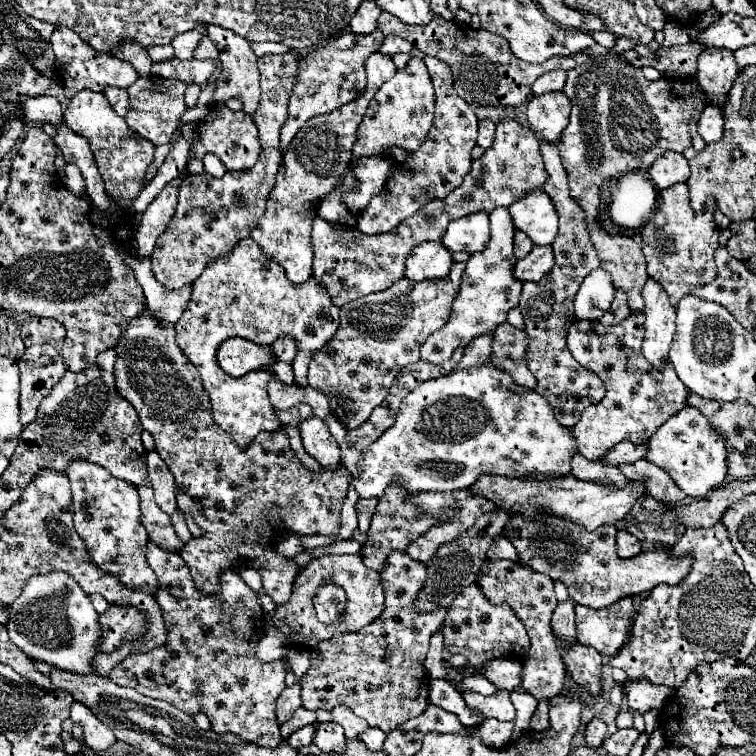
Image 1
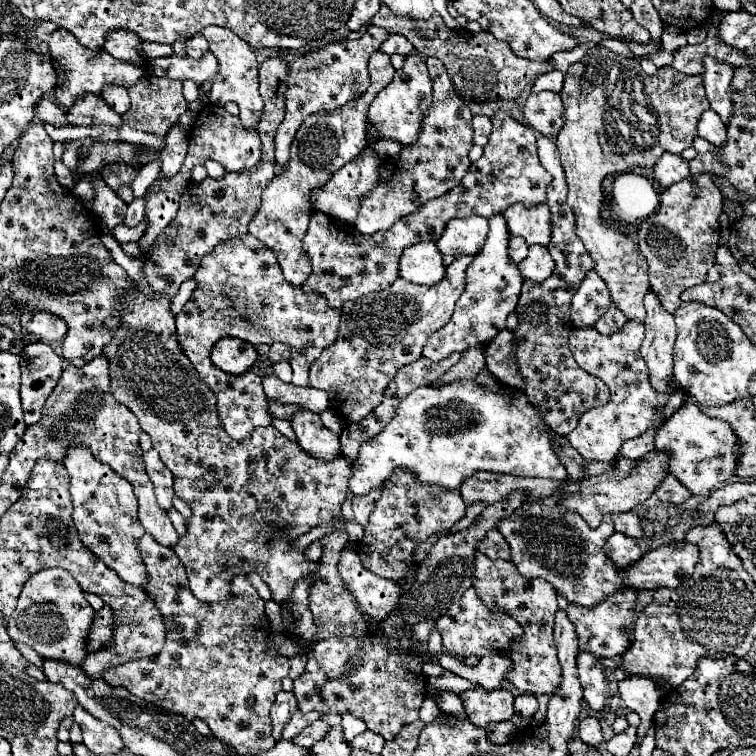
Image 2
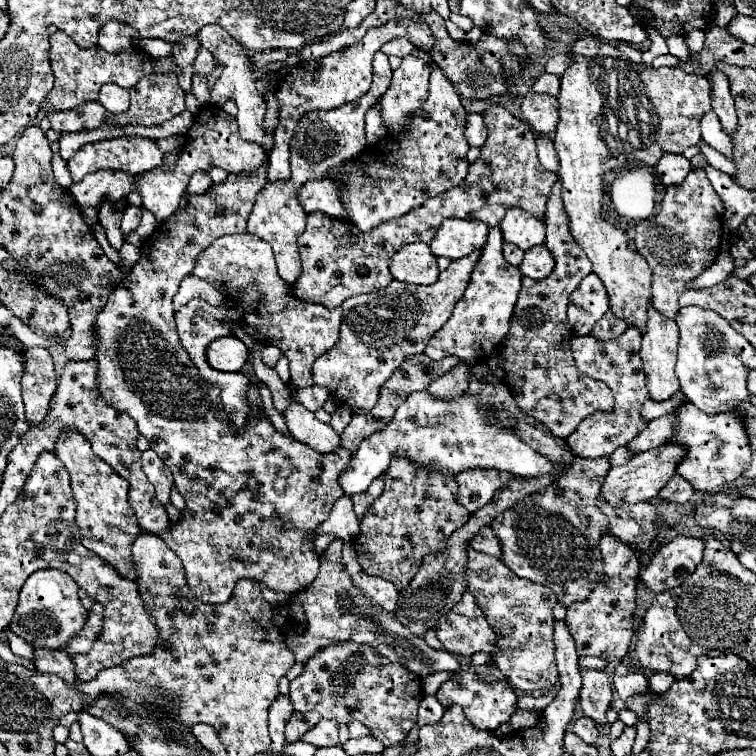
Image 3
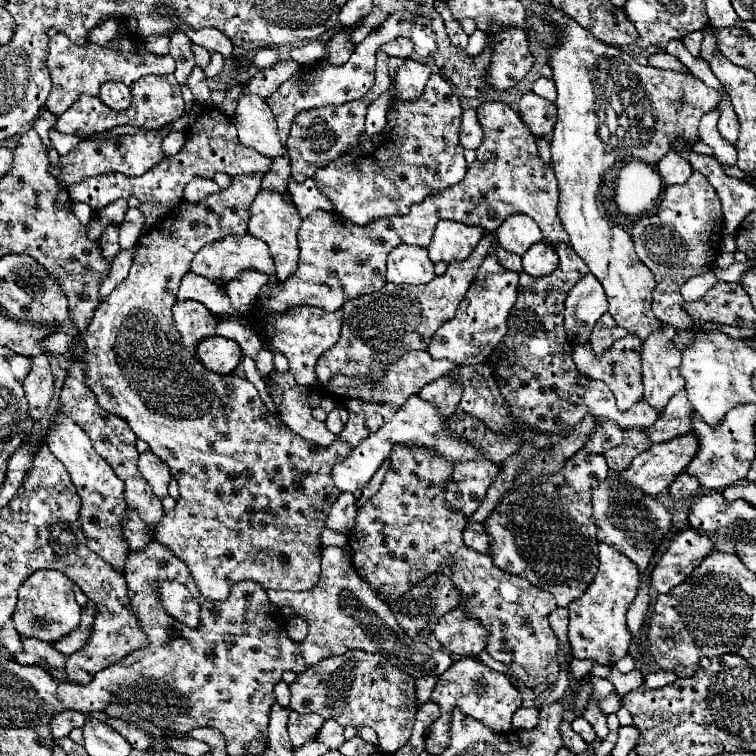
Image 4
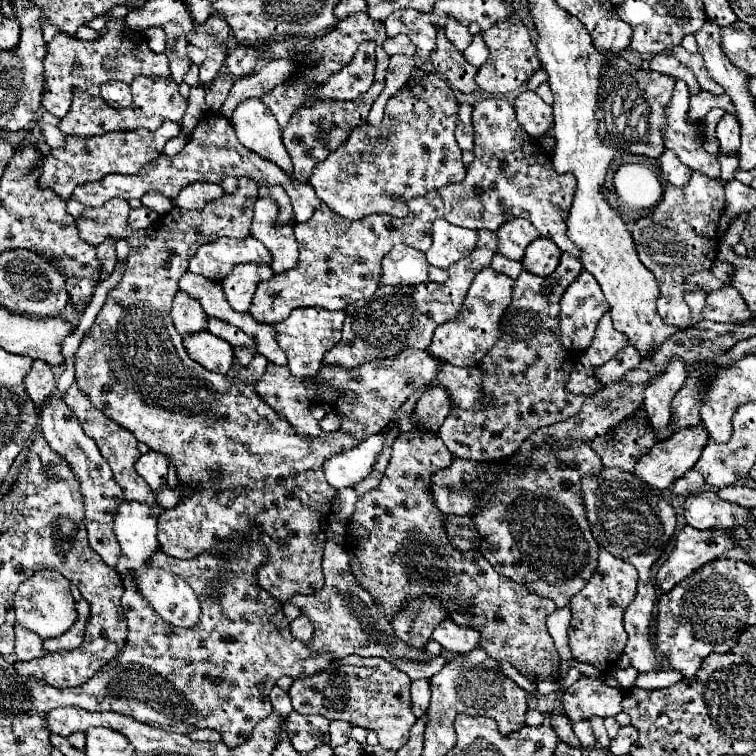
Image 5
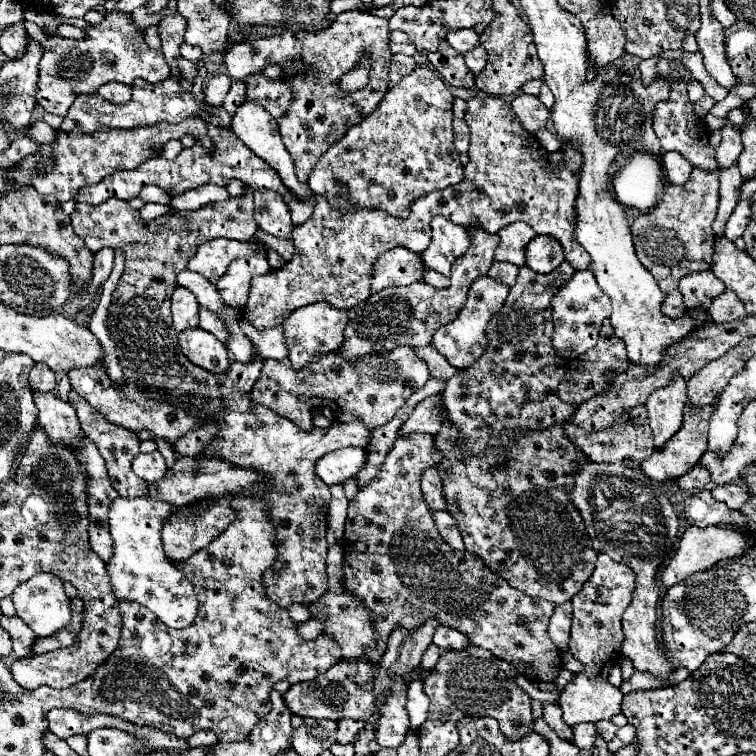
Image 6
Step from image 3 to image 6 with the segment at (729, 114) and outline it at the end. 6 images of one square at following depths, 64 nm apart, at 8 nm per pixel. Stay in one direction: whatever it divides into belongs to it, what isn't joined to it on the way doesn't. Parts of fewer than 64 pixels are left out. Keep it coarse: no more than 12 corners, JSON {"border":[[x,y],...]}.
{"border":[[730,126],[722,128],[716,148],[718,168],[734,166],[744,146],[740,134]]}

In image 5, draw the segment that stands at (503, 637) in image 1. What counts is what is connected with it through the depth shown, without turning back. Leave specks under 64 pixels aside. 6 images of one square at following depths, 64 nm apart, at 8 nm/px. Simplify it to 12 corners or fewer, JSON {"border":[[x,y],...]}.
{"border":[[446,618],[432,640],[452,654],[478,648],[480,634]]}

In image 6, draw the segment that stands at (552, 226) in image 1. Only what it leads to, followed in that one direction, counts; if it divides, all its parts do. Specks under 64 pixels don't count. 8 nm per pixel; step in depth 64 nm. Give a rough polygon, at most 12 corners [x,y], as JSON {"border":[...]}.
{"border":[[524,222],[502,228],[496,262],[526,264],[536,232]]}

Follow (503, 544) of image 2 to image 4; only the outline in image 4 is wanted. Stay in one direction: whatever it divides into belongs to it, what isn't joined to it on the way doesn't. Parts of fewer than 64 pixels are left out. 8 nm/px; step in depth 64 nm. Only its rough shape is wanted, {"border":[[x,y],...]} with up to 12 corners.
{"border":[[470,524],[462,532],[468,548],[486,554],[490,538],[482,524]]}

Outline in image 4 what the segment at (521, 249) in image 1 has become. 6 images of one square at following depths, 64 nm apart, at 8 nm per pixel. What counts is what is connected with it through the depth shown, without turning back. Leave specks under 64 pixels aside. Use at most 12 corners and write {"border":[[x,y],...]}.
{"border":[[498,248],[496,258],[504,268],[522,272],[522,258]]}

